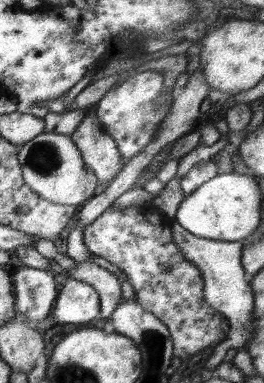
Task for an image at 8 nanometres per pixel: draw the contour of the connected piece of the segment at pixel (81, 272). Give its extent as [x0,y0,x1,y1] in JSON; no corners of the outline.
[69,262,124,323]

